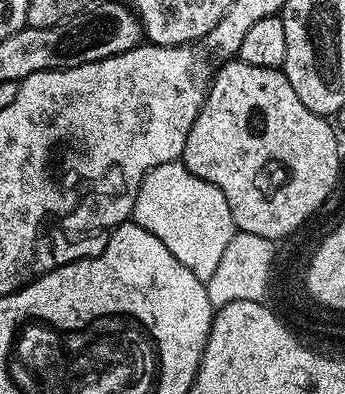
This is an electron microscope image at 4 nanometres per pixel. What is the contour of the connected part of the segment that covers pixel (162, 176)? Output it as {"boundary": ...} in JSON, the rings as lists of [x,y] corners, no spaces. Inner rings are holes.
{"boundary":[[[181,161],[156,165],[147,173],[136,193],[132,219],[144,229],[148,229],[152,237],[160,240],[168,249],[168,253],[172,253],[172,257],[180,261],[180,265],[192,269],[192,273],[196,273],[196,277],[203,281],[210,279],[212,273],[216,273],[216,267],[220,265],[220,257],[224,257],[224,249],[228,249],[228,243],[236,233],[232,209],[228,209],[228,201],[224,201],[224,193],[220,193],[216,185],[196,177],[196,173],[189,171]]]}

